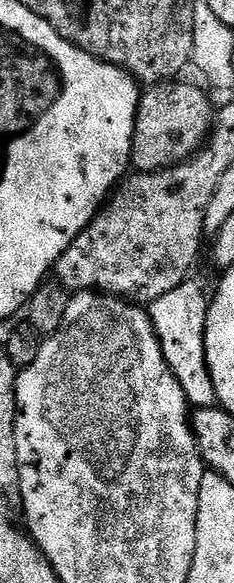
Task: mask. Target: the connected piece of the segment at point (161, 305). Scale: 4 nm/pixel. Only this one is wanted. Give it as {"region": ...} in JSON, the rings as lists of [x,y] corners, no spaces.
{"region":[[[186,279],[179,283],[179,287],[175,287],[175,291],[159,295],[159,299],[155,299],[153,304],[148,306],[147,312],[153,321],[153,330],[157,333],[163,355],[175,379],[179,379],[179,387],[183,387],[190,406],[212,409],[218,404],[218,400],[205,358],[205,324],[210,298],[207,293],[205,297],[204,287],[193,280]]]}

